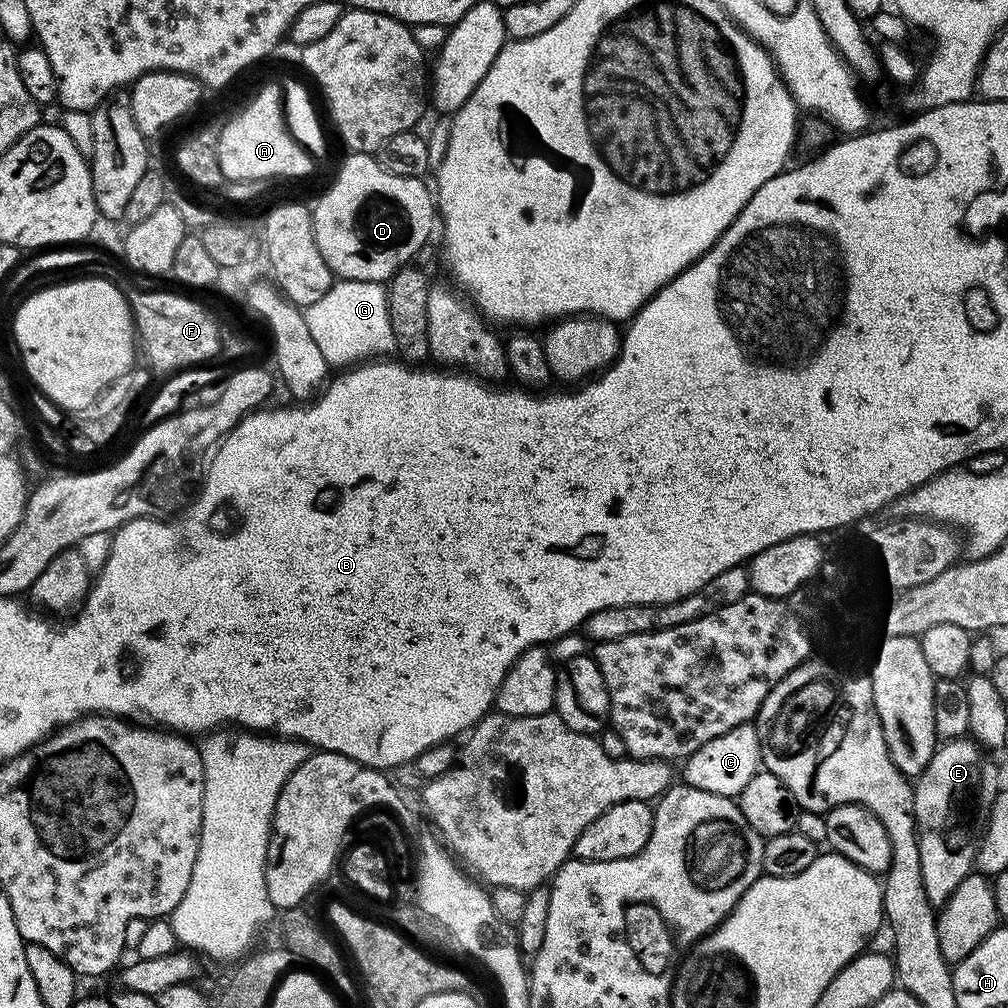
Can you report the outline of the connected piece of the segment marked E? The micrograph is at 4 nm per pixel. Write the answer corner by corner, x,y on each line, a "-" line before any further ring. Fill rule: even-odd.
971,738
941,743
914,784
914,814
918,854
922,854
922,886
933,906
942,906
958,890
962,878
973,875
984,828
994,798
1002,791
1000,772
989,753

